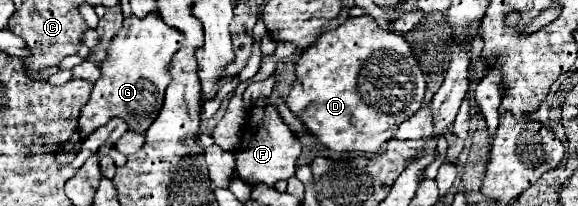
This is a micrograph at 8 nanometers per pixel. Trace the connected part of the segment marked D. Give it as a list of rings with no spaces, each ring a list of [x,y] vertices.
[[[370,16],[348,18],[342,26],[324,32],[296,62],[296,80],[286,98],[292,114],[306,130],[336,152],[376,152],[386,140],[394,138],[396,128],[408,120],[422,104],[426,82],[422,70],[412,56],[408,42],[390,30],[384,30]]]

